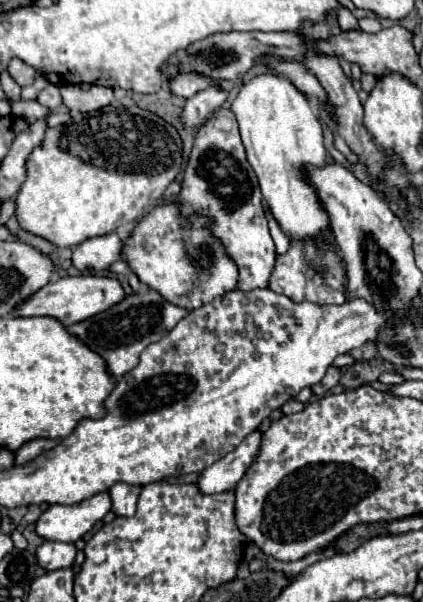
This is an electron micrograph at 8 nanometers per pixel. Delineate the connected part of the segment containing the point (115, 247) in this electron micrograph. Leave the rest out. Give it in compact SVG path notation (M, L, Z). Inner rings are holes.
M108 233L102 237L92 237L86 239L84 243L80 243L78 247L74 247L74 255L72 255L72 263L76 269L80 271L104 271L108 269L114 261L122 259L122 249L124 243L116 233Z

